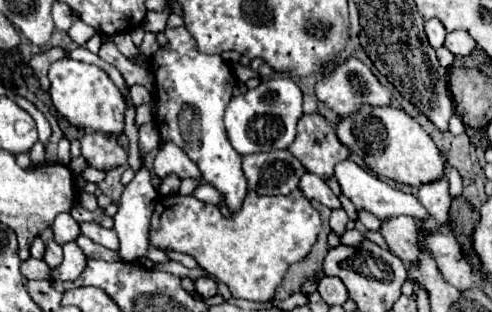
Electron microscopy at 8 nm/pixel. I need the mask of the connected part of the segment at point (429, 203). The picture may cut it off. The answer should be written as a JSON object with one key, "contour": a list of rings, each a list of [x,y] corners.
{"contour":[[[442,176],[436,182],[422,184],[418,190],[418,200],[422,206],[430,212],[430,218],[424,222],[418,222],[424,232],[440,230],[444,224],[448,224],[448,210],[450,210],[450,194],[448,194],[448,178]]]}

